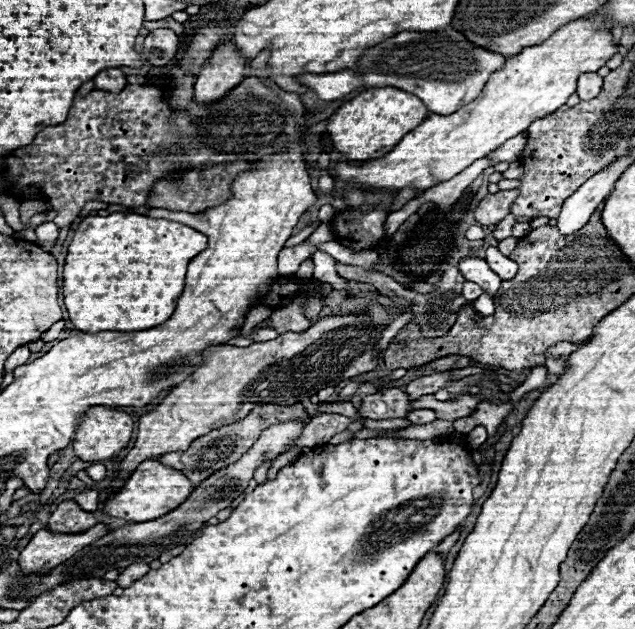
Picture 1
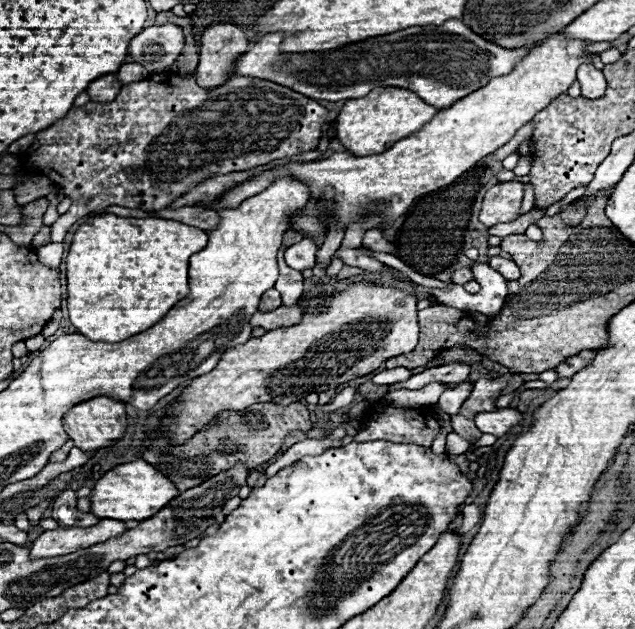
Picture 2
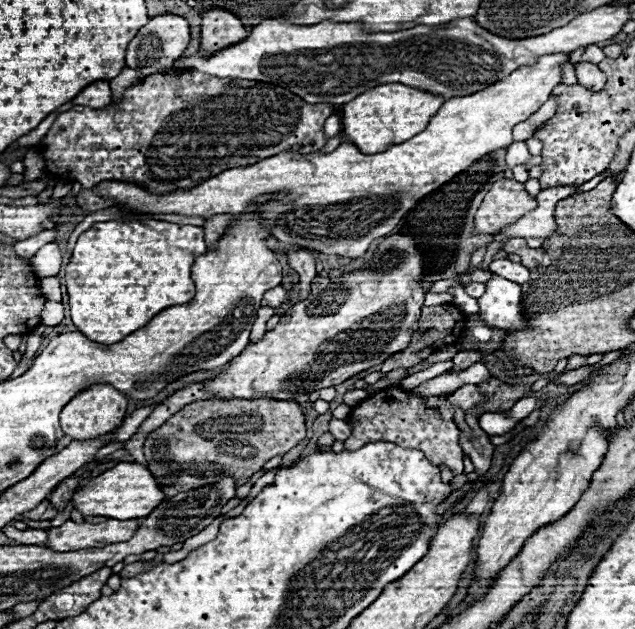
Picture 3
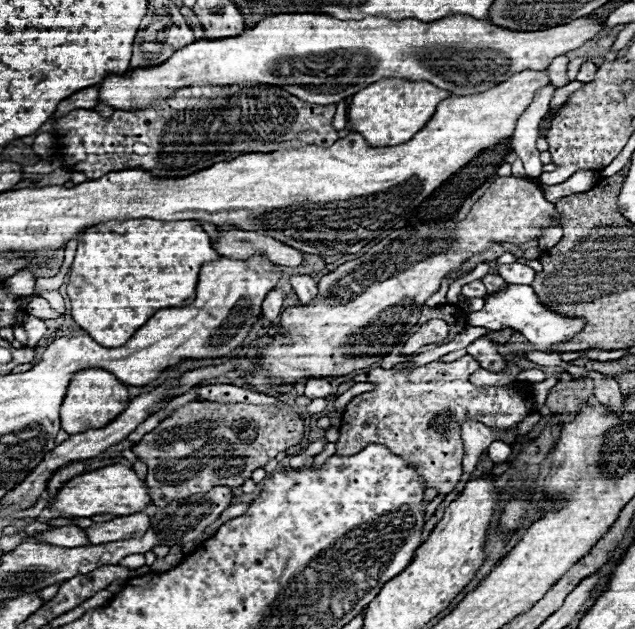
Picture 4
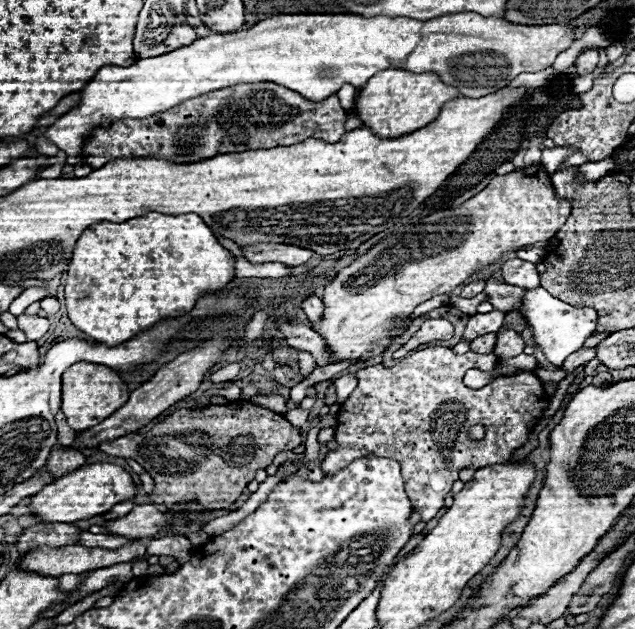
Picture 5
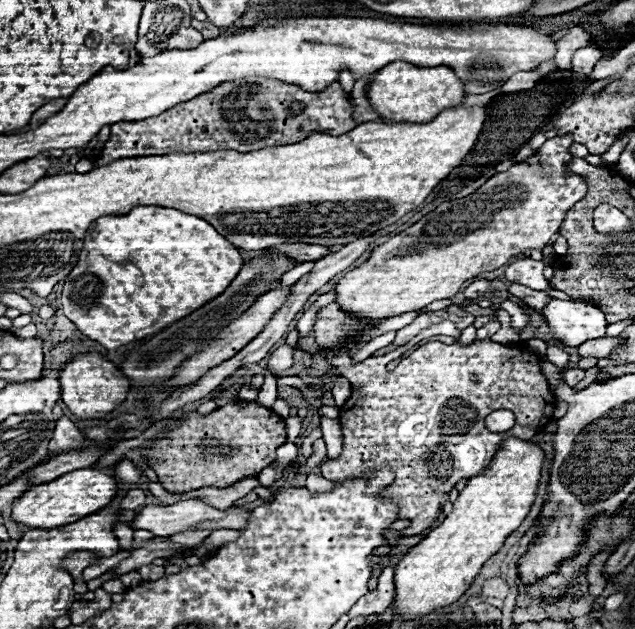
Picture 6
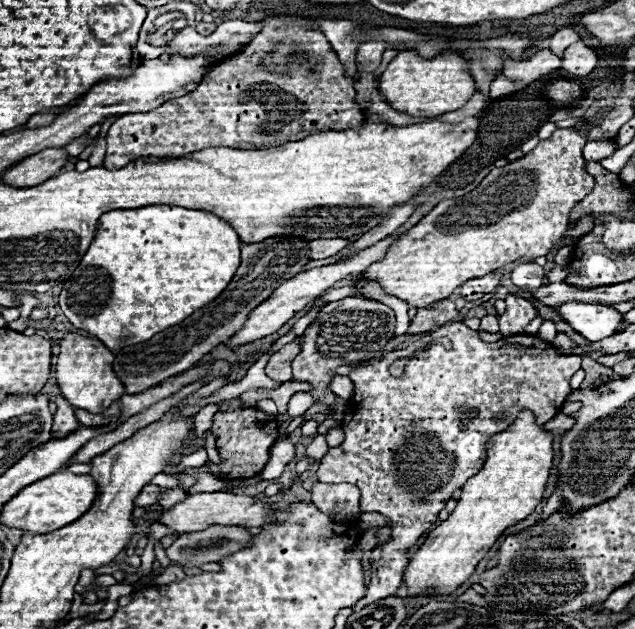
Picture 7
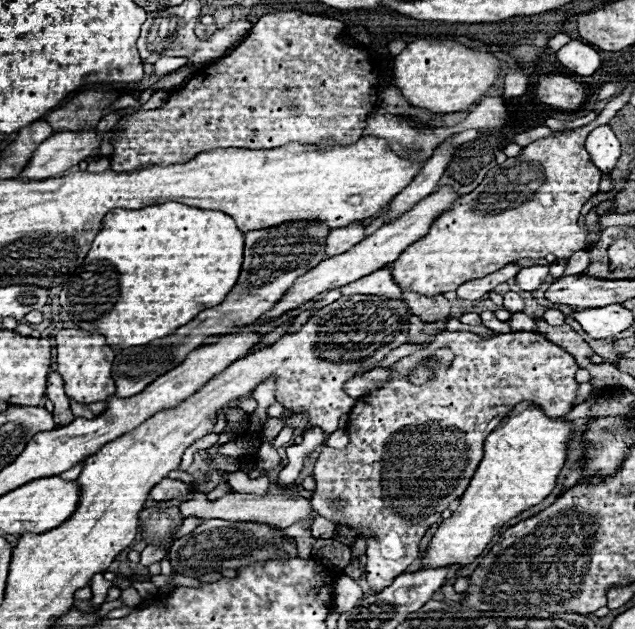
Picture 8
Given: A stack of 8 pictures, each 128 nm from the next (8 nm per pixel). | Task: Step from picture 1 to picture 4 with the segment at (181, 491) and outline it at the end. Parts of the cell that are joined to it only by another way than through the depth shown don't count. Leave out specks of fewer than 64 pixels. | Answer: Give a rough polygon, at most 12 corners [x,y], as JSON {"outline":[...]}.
{"outline":[[130,466],[68,480],[50,510],[62,516],[136,514],[150,504]]}

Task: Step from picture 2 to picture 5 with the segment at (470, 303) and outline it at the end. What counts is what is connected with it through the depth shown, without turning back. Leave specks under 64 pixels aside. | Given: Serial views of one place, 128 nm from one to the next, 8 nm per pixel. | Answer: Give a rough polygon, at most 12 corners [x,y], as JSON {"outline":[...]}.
{"outline":[[544,288],[520,312],[534,342],[560,366],[596,332],[594,308],[570,306]]}

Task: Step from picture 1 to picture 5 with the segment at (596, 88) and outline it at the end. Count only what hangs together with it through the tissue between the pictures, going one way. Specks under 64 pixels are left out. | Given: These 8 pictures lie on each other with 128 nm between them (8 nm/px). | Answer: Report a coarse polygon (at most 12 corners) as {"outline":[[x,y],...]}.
{"outline":[[584,50],[574,64],[578,76],[598,66],[598,50]]}

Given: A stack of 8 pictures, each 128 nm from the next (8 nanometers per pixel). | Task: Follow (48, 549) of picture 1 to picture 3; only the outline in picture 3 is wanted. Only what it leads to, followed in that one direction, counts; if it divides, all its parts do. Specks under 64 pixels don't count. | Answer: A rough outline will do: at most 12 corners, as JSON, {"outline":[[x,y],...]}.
{"outline":[[106,520],[50,528],[56,552],[126,542],[140,522]]}

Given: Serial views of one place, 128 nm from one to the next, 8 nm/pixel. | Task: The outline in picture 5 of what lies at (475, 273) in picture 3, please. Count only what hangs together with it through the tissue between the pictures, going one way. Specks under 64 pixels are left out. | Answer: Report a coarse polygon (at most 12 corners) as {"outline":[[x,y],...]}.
{"outline":[[490,278],[480,302],[496,310],[520,308],[526,290]]}

